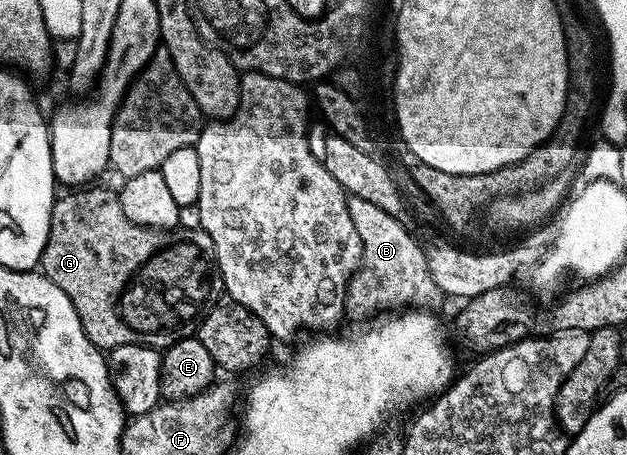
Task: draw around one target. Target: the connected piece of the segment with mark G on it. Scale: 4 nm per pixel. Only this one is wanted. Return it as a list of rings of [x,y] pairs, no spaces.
[[[81,187],[76,191],[69,191],[66,197],[58,196],[53,202],[51,211],[51,223],[47,231],[47,243],[43,247],[43,255],[39,262],[40,272],[44,273],[67,299],[75,307],[79,315],[79,323],[83,323],[83,331],[92,345],[102,351],[108,351],[124,345],[150,345],[151,348],[163,351],[171,343],[175,343],[184,337],[192,337],[196,334],[203,318],[213,310],[214,305],[221,300],[225,284],[219,271],[219,263],[215,255],[215,243],[211,243],[211,235],[207,235],[204,229],[185,230],[180,227],[170,231],[168,229],[148,229],[139,223],[131,223],[127,215],[123,215],[123,207],[119,203],[116,192],[109,189],[93,189],[97,187]]]

